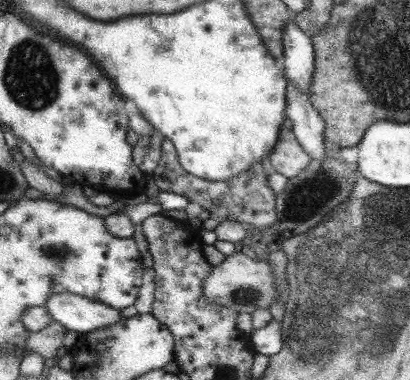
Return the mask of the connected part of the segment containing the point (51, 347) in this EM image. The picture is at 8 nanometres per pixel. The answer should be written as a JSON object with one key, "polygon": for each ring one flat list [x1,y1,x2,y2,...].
{"polygon":[[54,321,39,332,28,332,26,355,38,353,48,363,55,362,57,353,64,346,63,339,66,332,68,329]]}

